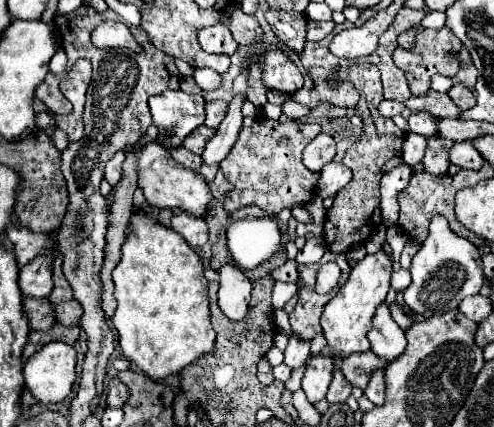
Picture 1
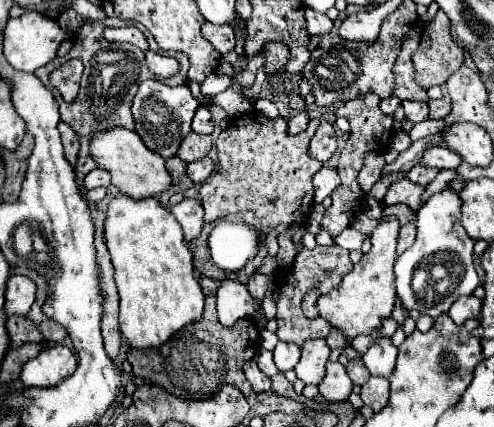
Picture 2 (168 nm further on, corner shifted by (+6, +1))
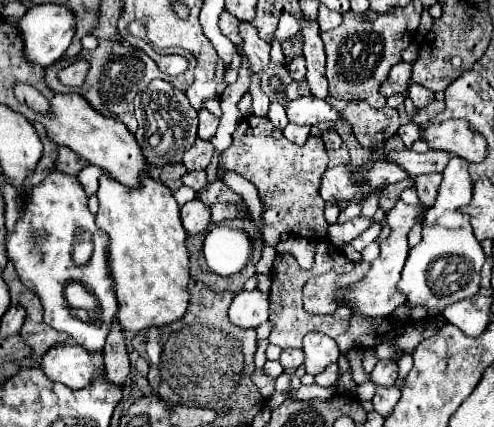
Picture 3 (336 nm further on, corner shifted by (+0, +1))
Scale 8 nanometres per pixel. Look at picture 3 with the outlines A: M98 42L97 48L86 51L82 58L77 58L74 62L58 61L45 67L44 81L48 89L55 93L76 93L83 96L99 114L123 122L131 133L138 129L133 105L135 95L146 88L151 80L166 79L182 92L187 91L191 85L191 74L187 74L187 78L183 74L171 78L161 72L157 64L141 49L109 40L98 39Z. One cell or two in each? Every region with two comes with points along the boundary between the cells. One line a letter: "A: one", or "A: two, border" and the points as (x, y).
A: two, border (81, 58), (89, 66), (79, 85), (67, 85), (57, 78), (57, 73), (69, 62)

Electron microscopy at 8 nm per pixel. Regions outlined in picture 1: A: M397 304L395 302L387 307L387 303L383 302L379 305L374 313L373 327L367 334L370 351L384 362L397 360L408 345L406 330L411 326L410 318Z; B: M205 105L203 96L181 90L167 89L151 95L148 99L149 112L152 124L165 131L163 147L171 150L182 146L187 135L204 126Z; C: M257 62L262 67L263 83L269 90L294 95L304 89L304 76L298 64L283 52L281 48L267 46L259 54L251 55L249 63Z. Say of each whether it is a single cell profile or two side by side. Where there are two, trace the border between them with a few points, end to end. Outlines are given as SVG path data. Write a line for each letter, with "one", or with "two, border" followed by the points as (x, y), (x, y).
A: two, border (390, 307), (392, 318), (405, 330)
B: one
C: one

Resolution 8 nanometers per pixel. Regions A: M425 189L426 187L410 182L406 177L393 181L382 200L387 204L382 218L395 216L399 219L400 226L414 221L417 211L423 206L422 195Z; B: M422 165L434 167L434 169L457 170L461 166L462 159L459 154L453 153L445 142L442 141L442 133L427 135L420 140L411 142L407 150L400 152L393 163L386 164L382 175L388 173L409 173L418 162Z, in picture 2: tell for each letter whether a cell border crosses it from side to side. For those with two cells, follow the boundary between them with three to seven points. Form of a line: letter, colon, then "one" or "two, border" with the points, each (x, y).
A: two, border (386, 206), (404, 203), (415, 213)
B: two, border (444, 145), (430, 147), (421, 156), (420, 160)

